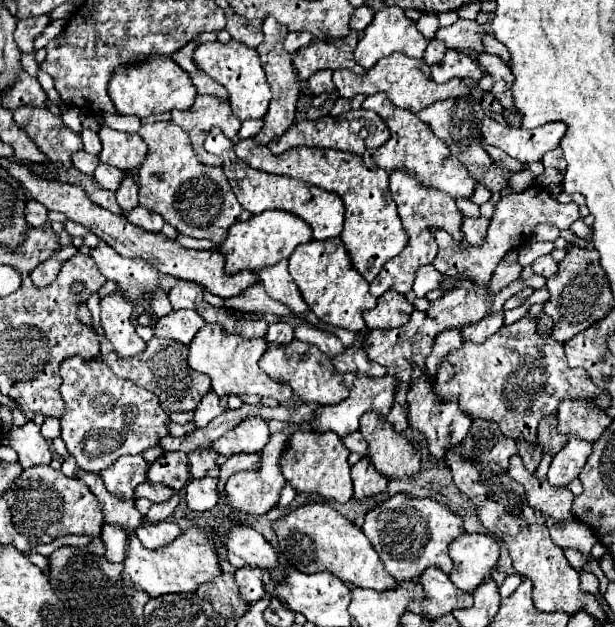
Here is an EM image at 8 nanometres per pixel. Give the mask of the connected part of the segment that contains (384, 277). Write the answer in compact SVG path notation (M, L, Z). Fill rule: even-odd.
M394 172L390 174L390 192L392 192L392 198L398 206L398 216L402 220L402 226L408 234L408 244L406 248L390 258L380 274L374 278L374 282L370 282L370 292L372 296L382 296L386 290L396 290L400 294L408 294L412 290L412 284L414 284L414 274L420 266L424 264L432 264L432 260L436 258L436 252L438 252L438 244L436 244L436 238L434 234L430 232L432 228L438 228L438 230L446 230L456 244L462 244L464 242L464 232L462 232L462 214L458 212L456 204L454 204L454 198L450 196L444 196L442 192L432 192L430 188L424 188L420 184L416 184L416 180L412 176L408 176L406 172Z

